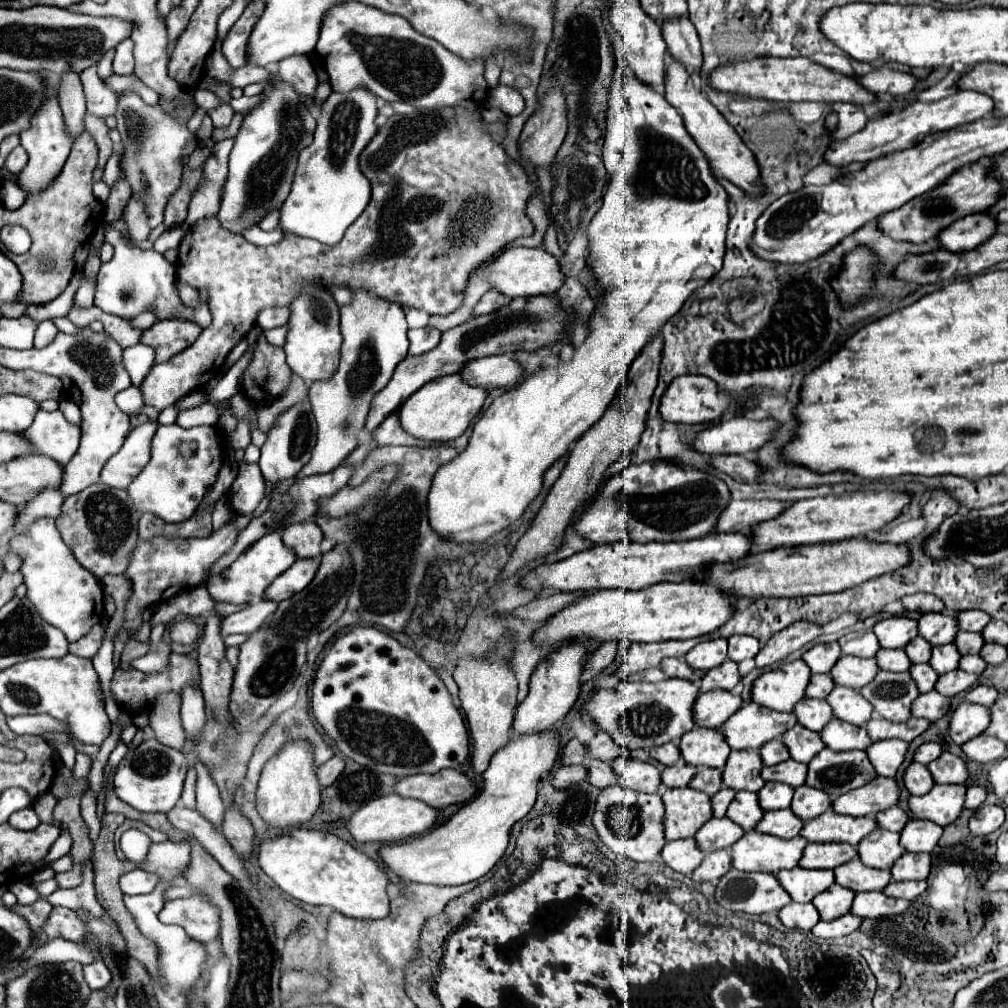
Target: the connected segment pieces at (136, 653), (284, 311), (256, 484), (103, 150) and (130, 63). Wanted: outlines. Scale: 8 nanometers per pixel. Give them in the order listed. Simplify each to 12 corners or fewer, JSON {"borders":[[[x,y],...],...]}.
{"borders":[[[128,640],[120,666],[130,668],[130,660],[148,654],[150,642]],[[270,306],[258,312],[256,324],[262,330],[284,326],[290,306]],[[240,464],[230,488],[238,514],[254,512],[264,498],[258,464]],[[84,116],[84,128],[92,134],[100,150],[94,180],[102,178],[110,158],[112,140],[102,118]],[[130,38],[116,46],[114,74],[132,74],[134,42]]]}

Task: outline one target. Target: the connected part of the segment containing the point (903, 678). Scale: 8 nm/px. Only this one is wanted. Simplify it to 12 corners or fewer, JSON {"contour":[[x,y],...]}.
{"contour":[[878,672],[860,690],[890,722],[912,718],[920,690],[912,676]]}

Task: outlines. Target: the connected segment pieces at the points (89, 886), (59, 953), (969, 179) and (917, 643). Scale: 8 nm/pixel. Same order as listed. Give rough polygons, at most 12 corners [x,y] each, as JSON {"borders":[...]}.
{"borders":[[[92,866],[78,888],[56,890],[52,906],[82,908],[90,916],[106,912],[94,894]],[[52,940],[28,960],[82,964],[94,962],[94,954],[86,946],[68,940]],[[980,162],[880,218],[894,240],[922,244],[990,210],[1004,182]],[[922,636],[906,646],[912,662],[930,662],[932,646]]]}

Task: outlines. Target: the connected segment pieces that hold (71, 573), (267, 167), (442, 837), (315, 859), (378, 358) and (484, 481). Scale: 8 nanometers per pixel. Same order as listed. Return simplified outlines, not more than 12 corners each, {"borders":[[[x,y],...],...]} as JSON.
{"borders":[[[52,518],[10,548],[26,598],[80,640],[102,620],[102,584]],[[290,84],[246,114],[216,216],[280,208],[316,120]],[[558,728],[510,740],[482,792],[380,858],[404,882],[458,886],[502,858],[560,752]],[[330,832],[260,842],[264,874],[304,904],[390,912],[382,866]],[[356,290],[340,366],[310,386],[318,424],[296,480],[336,470],[408,356],[404,310]],[[662,92],[586,226],[602,288],[434,474],[440,538],[484,544],[722,268],[728,192]]]}

